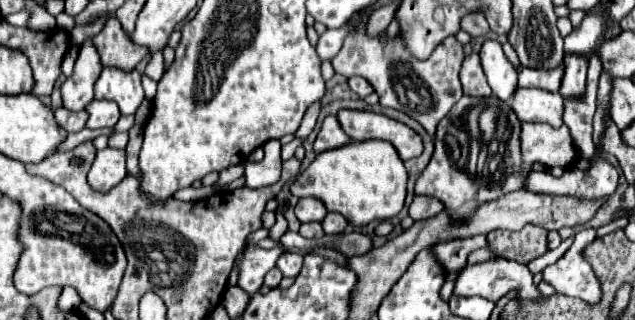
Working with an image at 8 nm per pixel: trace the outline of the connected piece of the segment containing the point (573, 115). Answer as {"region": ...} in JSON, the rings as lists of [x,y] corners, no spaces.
{"region":[[[594,53],[588,63],[586,95],[580,99],[566,101],[564,105],[564,125],[568,125],[576,151],[584,159],[590,159],[590,155],[594,153],[592,115],[596,109],[596,91],[598,91],[600,71],[602,71],[602,63],[600,63],[600,57]]]}

